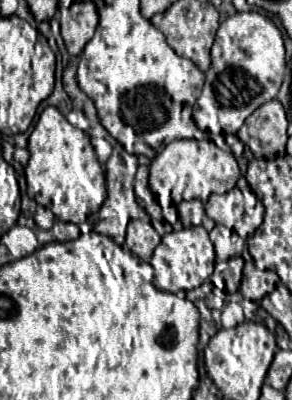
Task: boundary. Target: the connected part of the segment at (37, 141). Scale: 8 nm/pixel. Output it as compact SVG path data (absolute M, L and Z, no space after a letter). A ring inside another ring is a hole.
M53 106L45 108L29 136L29 162L25 166L27 194L37 204L49 208L59 220L81 224L89 214L95 214L105 196L105 172L95 156L89 136L77 126L69 124L67 118Z

